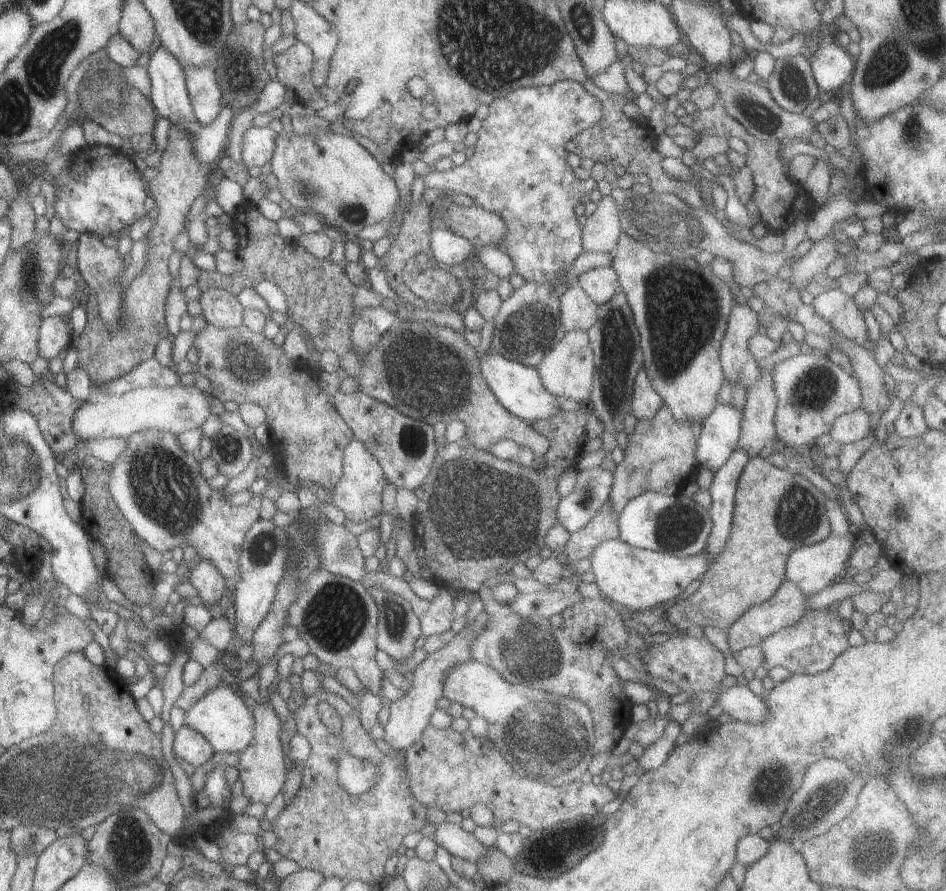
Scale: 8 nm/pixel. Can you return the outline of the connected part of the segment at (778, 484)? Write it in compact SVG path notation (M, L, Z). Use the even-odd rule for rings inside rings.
M763 454L749 458L736 482L731 530L723 550L707 566L700 576L700 585L687 598L676 598L663 607L664 619L678 632L689 626L716 626L726 631L752 606L765 602L784 580L784 566L792 550L815 544L830 534L825 510L824 494L817 490L805 477L791 473L788 468L777 468L769 464Z

